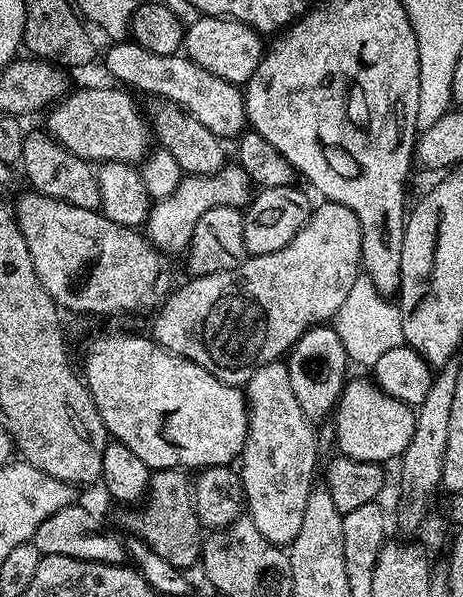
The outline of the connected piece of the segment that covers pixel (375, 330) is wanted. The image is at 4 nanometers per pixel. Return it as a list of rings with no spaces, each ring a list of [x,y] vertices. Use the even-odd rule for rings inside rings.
[[[368,279],[354,282],[348,299],[332,318],[332,328],[340,335],[344,351],[351,362],[372,367],[380,355],[392,351],[392,347],[404,344],[402,310],[393,300],[387,299]]]

